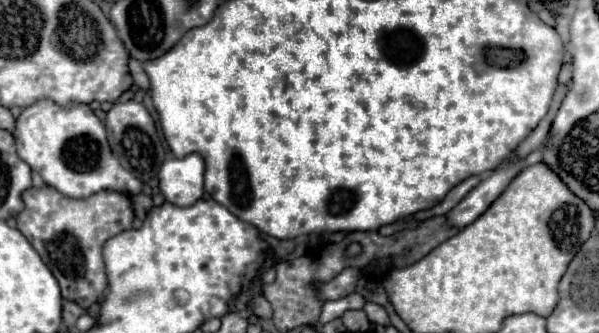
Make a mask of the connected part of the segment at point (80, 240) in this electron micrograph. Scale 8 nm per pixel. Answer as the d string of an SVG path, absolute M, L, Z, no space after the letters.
M33 186L23 194L23 202L25 208L17 214L17 228L57 278L63 298L73 300L83 308L93 306L107 288L103 244L109 238L133 228L133 204L129 196L103 190L77 200L67 198L51 186Z

